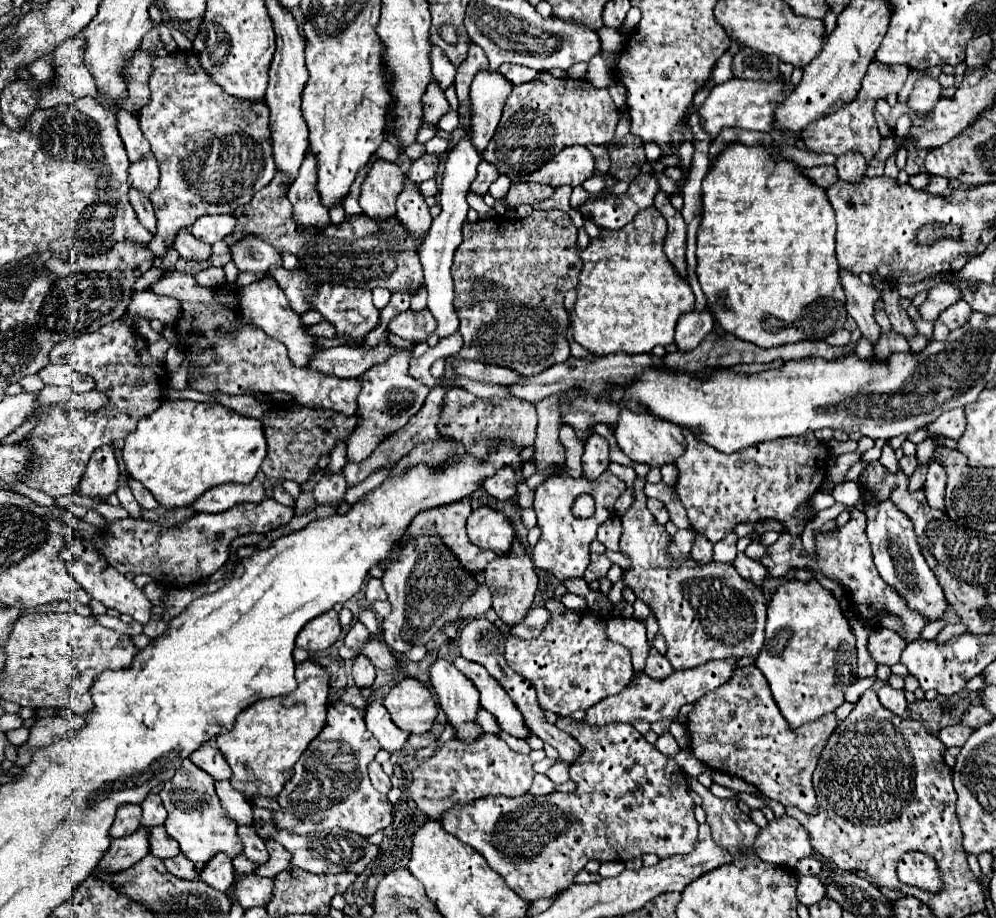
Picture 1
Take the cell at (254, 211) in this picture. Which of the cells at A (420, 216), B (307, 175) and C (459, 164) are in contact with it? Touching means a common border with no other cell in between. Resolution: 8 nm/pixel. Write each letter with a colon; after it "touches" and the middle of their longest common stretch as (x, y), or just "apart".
A: touches (407, 228)
B: touches (294, 215)
C: touches (420, 262)

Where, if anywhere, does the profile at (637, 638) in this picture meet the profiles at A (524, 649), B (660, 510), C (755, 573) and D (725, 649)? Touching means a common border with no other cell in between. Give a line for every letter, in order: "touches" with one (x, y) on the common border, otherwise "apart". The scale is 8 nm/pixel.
A: touches (620, 644)
B: apart
C: apart
D: touches (646, 634)

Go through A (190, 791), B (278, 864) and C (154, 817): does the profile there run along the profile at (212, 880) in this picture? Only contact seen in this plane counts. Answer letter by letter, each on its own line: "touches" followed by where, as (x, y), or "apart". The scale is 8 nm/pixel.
A: touches (214, 855)
B: apart
C: apart

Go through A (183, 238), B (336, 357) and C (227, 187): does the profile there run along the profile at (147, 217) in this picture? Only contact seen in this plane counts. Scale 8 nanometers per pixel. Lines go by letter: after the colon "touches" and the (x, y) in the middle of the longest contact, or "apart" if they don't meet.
A: apart
B: apart
C: touches (154, 214)

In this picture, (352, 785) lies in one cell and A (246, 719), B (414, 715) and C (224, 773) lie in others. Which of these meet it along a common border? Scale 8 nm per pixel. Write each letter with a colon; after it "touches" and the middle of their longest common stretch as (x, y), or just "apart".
A: touches (304, 750)
B: apart
C: apart

